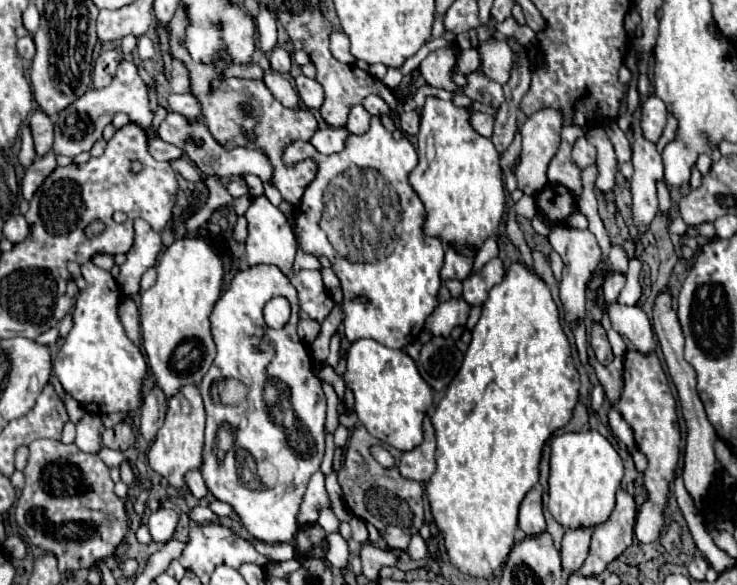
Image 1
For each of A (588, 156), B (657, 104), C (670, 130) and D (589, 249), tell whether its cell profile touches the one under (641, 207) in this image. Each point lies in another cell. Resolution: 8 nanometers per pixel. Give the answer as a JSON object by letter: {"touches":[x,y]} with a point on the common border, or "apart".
{"A":"apart","B":{"touches":[642,135]},"C":{"touches":[656,148]},"D":"apart"}

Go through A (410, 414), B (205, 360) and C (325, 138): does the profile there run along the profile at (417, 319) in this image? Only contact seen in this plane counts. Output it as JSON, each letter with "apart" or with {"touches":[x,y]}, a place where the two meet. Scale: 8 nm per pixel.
{"A":{"touches":[377,341]},"B":"apart","C":{"touches":[331,153]}}

